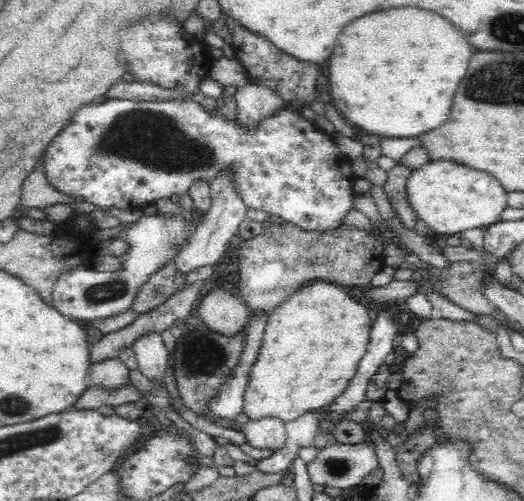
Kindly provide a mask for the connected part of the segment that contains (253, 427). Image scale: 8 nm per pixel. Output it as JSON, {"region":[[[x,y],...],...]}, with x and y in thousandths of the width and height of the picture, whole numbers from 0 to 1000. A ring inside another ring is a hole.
{"region":[[[529,830],[475,838],[464,850],[469,884],[487,896],[532,896],[546,880],[546,844]]]}

